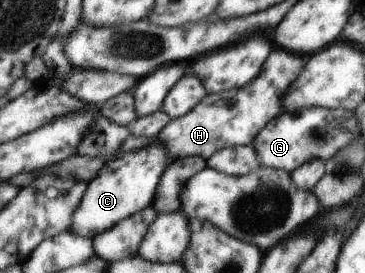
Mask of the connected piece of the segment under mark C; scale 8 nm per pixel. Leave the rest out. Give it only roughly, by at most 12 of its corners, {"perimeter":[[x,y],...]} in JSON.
{"perimeter":[[157,144],[108,162],[71,231],[94,239],[150,206],[168,163]]}

